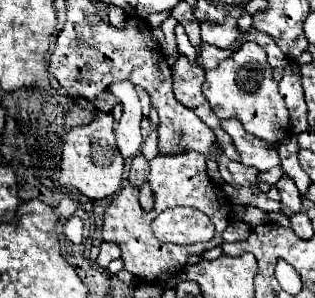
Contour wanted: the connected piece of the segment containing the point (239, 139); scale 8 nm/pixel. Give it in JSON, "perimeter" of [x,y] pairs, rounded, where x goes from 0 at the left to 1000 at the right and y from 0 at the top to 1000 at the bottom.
{"perimeter":[[[717,399],[717,406],[705,406],[705,426],[737,460],[743,493],[762,520],[762,540],[775,554],[800,554],[819,574],[851,574],[851,567],[889,554],[889,540],[857,540],[857,500],[844,493],[851,480],[781,446],[768,413],[756,413],[756,399]]]}

